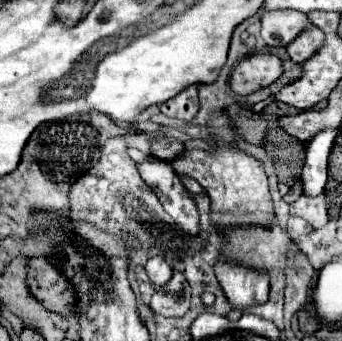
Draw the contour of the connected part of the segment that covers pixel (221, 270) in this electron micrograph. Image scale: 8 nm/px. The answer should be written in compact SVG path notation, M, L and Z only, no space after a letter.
M217 264L215 268L221 290L225 292L233 310L229 320L239 320L243 308L259 306L269 300L269 276L263 272L249 272L247 268L233 268L233 264Z

